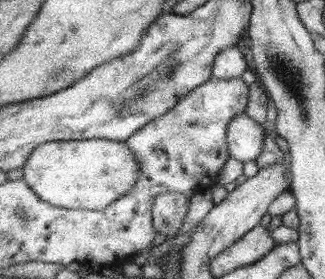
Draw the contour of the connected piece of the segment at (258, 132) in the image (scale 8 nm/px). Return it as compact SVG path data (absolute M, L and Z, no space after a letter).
M239 114L228 125L229 152L238 161L247 162L257 159L263 148L266 125L258 124L247 114Z

